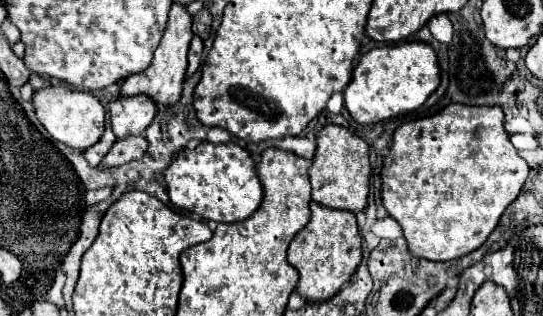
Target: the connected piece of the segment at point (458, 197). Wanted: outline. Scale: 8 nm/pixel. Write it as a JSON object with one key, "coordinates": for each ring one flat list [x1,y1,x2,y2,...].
{"coordinates":[[447,105,443,111,439,111,437,115,425,117,425,119,417,119,417,121,409,121,403,123,401,127,397,127,395,135,393,135,393,145,389,149,389,153,383,159,383,169,381,169,381,197,383,197,383,205,387,209,387,213,401,225,403,235,407,239,407,247,415,257,423,257,429,261,453,261,459,259,475,249,479,249,485,239,489,237,489,233,495,229,495,225,499,223,499,217,503,215,503,211,507,209,509,203,513,203,527,179,527,163,519,157,517,149,513,147,513,143,509,141,507,131,503,129,503,111,501,107,463,107,463,105]]}

